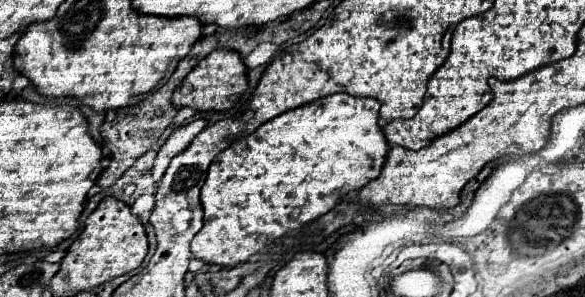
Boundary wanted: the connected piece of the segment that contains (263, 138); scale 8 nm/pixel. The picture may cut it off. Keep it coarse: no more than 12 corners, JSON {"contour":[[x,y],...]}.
{"contour":[[345,92],[227,146],[191,254],[233,268],[381,174]]}

